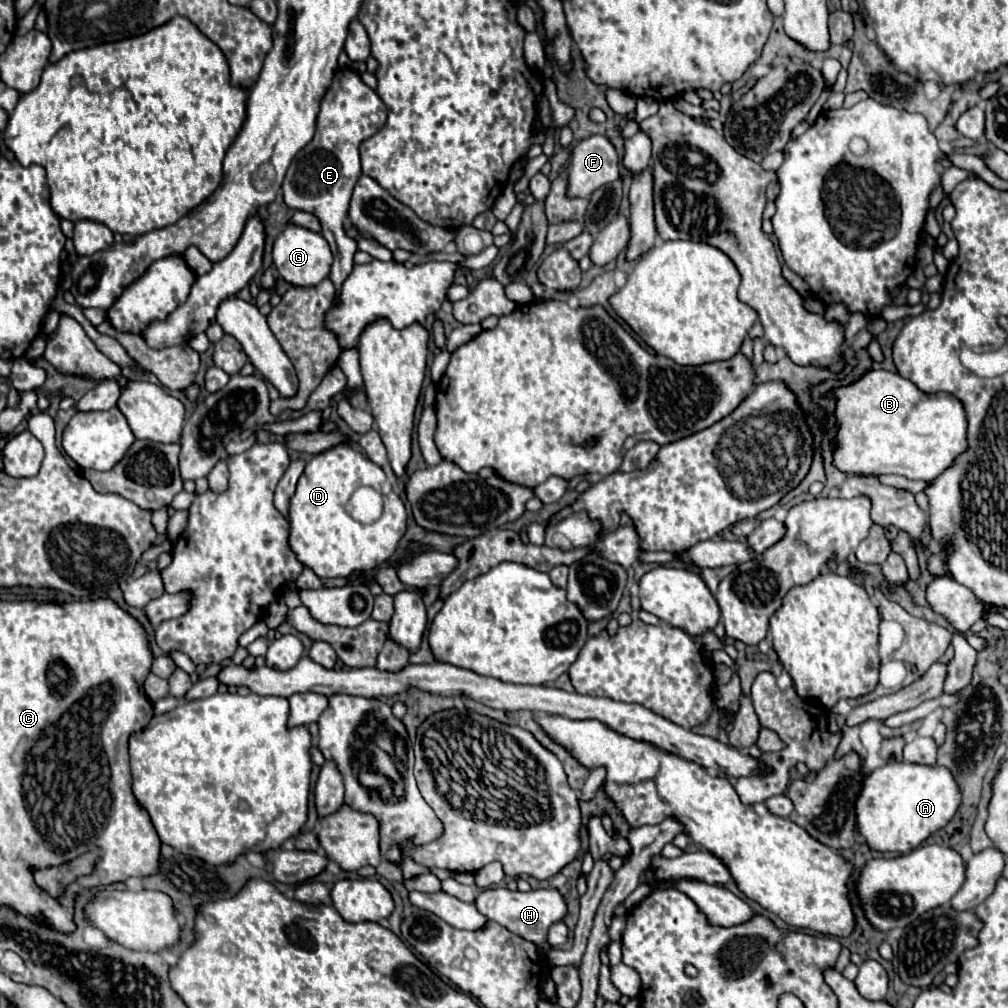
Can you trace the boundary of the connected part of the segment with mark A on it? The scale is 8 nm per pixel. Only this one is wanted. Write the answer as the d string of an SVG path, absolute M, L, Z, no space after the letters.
M888 762L888 764L880 766L880 768L872 770L870 774L866 774L864 780L862 780L862 790L860 790L860 794L858 794L858 800L854 802L856 830L864 836L866 844L868 844L872 850L876 850L876 852L910 852L910 848L918 848L930 834L934 834L936 830L944 828L944 826L950 822L950 818L954 816L954 812L956 812L958 806L960 806L960 790L958 790L958 784L956 784L956 780L952 778L952 774L950 774L948 768L944 768L944 766L922 766L922 764L910 764L910 762Z

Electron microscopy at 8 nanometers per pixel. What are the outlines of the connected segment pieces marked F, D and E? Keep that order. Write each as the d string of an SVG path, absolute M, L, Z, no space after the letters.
M590 136L572 148L566 166L566 194L588 198L596 188L618 178L618 154L604 136Z
M340 444L324 454L314 456L298 480L296 494L290 500L290 550L298 560L314 570L318 578L346 578L350 572L370 572L386 564L402 536L406 534L406 508L398 494L384 494L384 512L372 524L360 524L346 512L346 492L360 486L372 486L382 492L386 476L380 466L370 462L358 448Z
M350 68L336 70L330 88L322 96L320 112L316 118L314 138L294 156L286 178L282 182L284 202L292 210L304 210L318 216L322 224L322 236L332 248L334 261L330 280L336 286L336 304L342 280L350 276L354 266L356 242L344 234L344 218L348 214L348 202L354 190L354 184L360 178L360 156L358 146L364 138L370 138L386 124L386 106L378 94L368 88L360 76Z

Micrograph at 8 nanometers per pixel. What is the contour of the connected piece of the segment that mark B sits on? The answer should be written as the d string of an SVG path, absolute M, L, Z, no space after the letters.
M868 370L860 380L832 390L836 400L836 448L834 466L844 474L880 476L898 474L910 480L932 480L942 474L952 460L966 450L966 414L962 404L946 392L924 394L914 382L888 370Z

